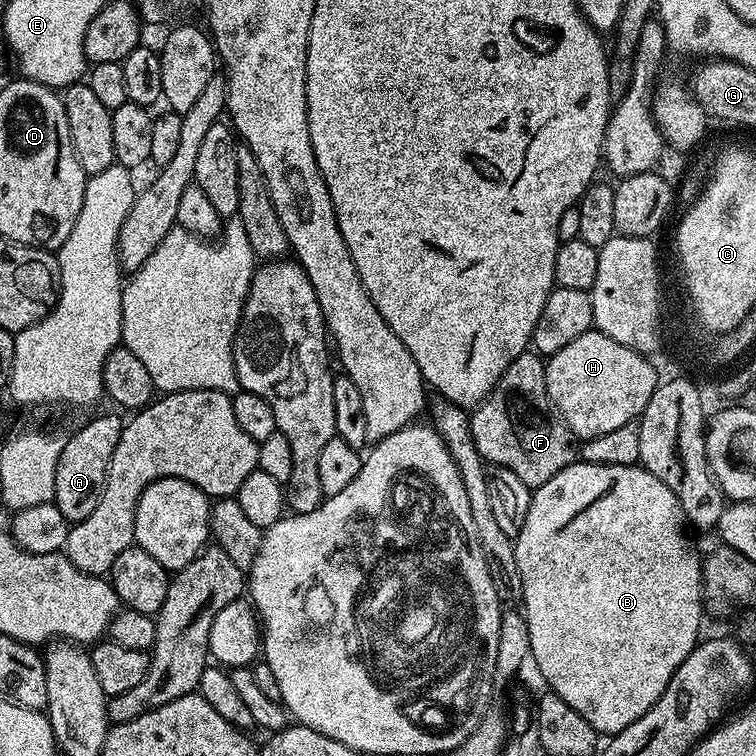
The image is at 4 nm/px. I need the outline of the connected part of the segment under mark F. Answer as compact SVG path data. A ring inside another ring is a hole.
M535 351L522 353L502 374L502 378L494 386L494 390L471 413L474 446L478 446L478 454L489 465L505 468L518 478L522 478L529 490L541 488L554 474L566 470L566 466L577 463L578 438L566 426L556 407L550 402L550 394L546 390L545 361Z

